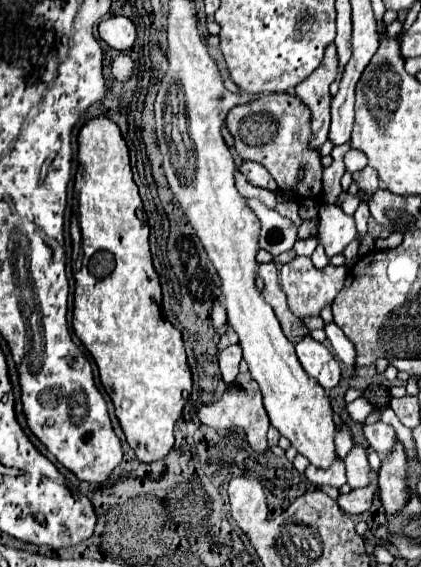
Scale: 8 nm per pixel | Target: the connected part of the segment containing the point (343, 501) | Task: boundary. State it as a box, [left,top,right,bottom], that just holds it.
[337,486,375,514]

